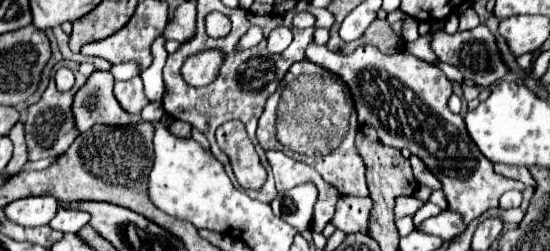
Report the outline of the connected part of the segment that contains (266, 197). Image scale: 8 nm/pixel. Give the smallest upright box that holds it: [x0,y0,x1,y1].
[242,173,276,203]

